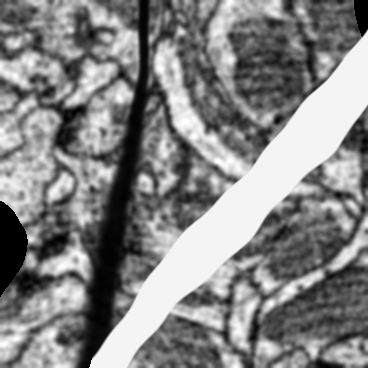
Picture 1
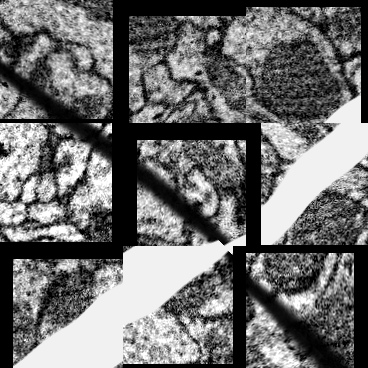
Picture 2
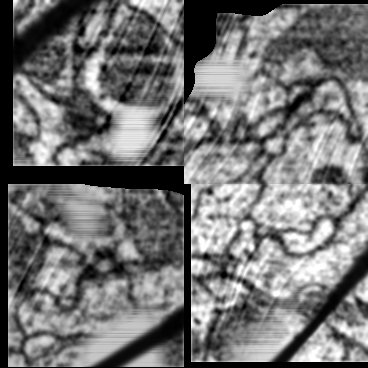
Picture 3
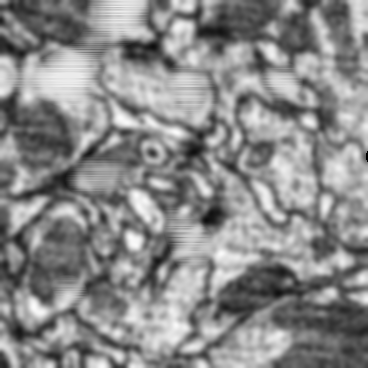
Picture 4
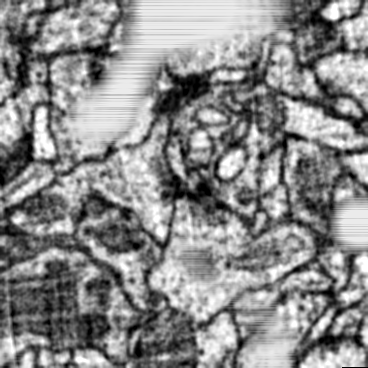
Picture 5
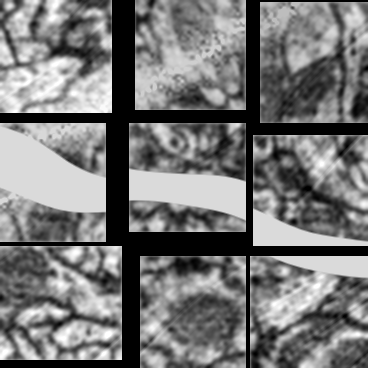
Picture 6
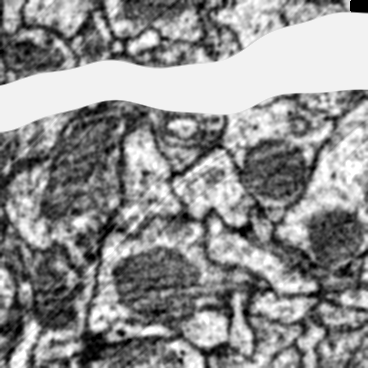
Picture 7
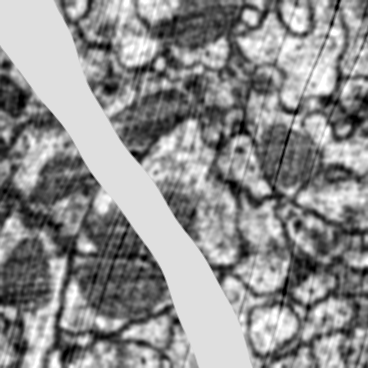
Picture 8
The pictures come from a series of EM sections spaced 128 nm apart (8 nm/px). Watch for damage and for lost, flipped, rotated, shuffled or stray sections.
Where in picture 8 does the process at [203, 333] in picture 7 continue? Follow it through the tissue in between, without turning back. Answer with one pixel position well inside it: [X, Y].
[157, 332]

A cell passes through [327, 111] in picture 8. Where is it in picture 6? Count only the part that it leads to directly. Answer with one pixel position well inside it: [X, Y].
[46, 222]

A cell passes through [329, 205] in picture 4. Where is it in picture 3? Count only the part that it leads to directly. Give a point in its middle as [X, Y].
[241, 250]

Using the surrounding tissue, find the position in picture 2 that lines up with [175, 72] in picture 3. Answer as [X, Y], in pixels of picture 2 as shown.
[362, 225]

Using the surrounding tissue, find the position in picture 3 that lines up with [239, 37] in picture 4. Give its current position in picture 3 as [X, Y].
[347, 73]

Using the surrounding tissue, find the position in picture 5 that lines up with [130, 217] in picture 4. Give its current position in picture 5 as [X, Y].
[247, 165]

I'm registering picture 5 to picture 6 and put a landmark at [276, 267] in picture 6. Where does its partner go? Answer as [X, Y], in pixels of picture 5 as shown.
[114, 201]

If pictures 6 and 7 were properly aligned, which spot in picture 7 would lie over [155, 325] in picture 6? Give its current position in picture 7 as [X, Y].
[216, 284]

